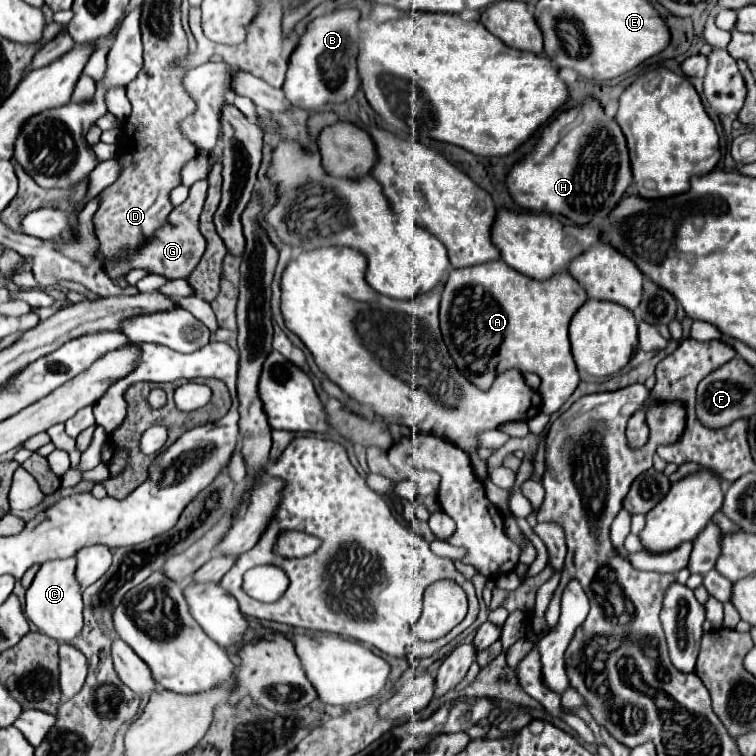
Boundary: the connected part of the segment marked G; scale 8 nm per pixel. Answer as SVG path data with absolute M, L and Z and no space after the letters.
M207 180L195 182L189 190L187 200L173 208L173 212L167 216L165 224L159 230L155 230L151 234L151 238L147 238L143 244L139 244L135 248L125 248L119 262L107 260L99 252L99 262L105 268L105 274L113 280L113 278L119 278L121 274L127 274L133 268L141 268L141 270L147 270L149 274L161 274L169 280L187 278L187 274L191 274L191 270L197 266L197 262L205 250L205 238L199 234L199 214L203 210L205 194L207 194Z

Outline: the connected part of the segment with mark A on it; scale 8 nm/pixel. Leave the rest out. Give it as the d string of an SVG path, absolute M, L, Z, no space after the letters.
M503 260L485 262L475 268L469 266L449 274L439 312L441 334L459 374L463 374L479 390L489 390L495 378L507 370L519 370L521 374L535 372L541 378L539 394L543 398L543 412L553 414L563 406L563 402L579 384L579 374L569 350L567 328L573 314L587 302L587 298L587 292L575 278L571 278L571 274L549 278L547 282L537 282L513 270Z

